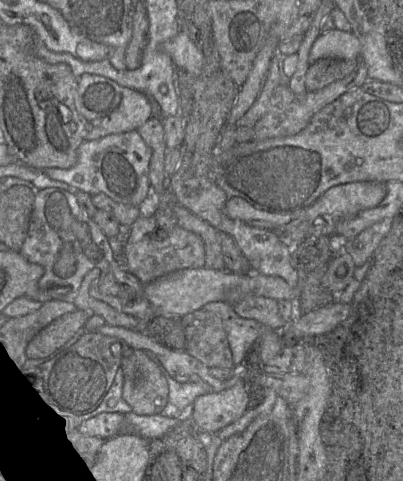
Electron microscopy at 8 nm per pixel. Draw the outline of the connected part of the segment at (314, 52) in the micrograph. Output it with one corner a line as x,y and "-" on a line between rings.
332,29
322,33
314,42
310,54
311,64
324,58
360,60
361,43
351,32

